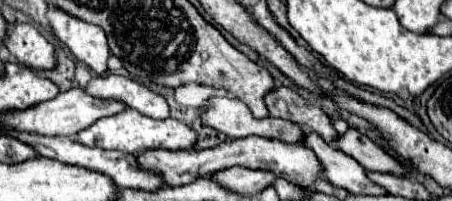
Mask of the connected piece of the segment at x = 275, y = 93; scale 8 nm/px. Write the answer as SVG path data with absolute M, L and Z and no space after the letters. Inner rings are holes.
M277 87L271 93L267 93L265 103L273 117L283 117L305 129L311 129L311 131L319 133L327 143L333 143L339 137L339 133L333 129L329 115L321 107L303 99L293 89ZM279 103L285 103L285 107L279 107Z

